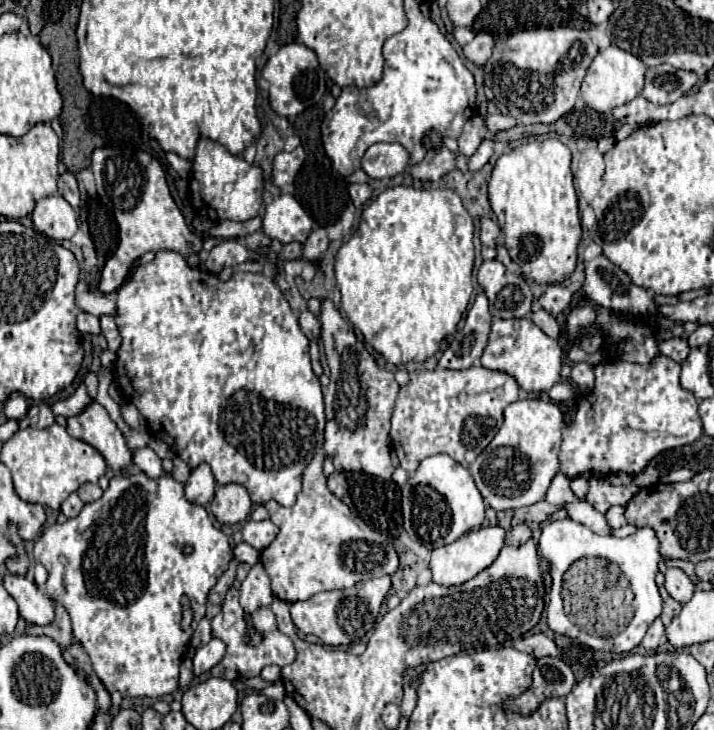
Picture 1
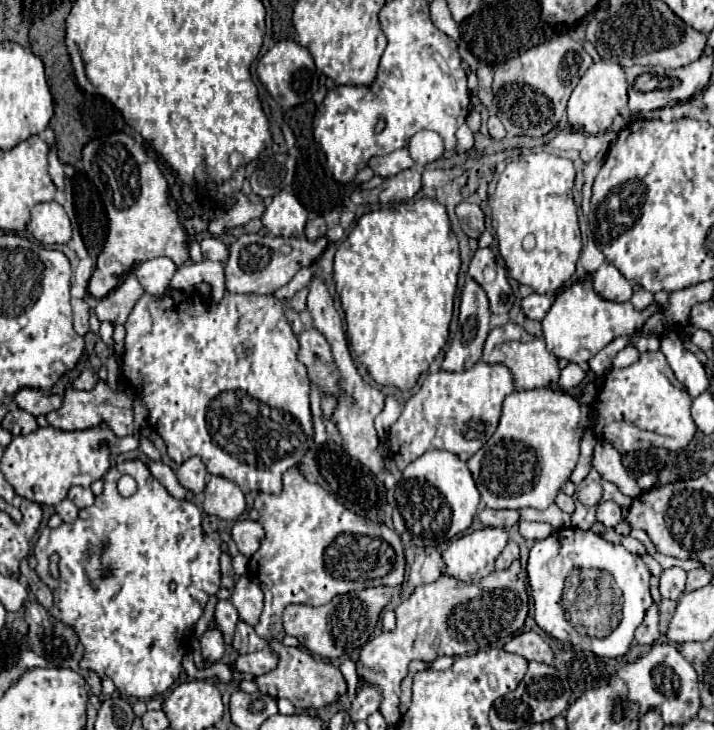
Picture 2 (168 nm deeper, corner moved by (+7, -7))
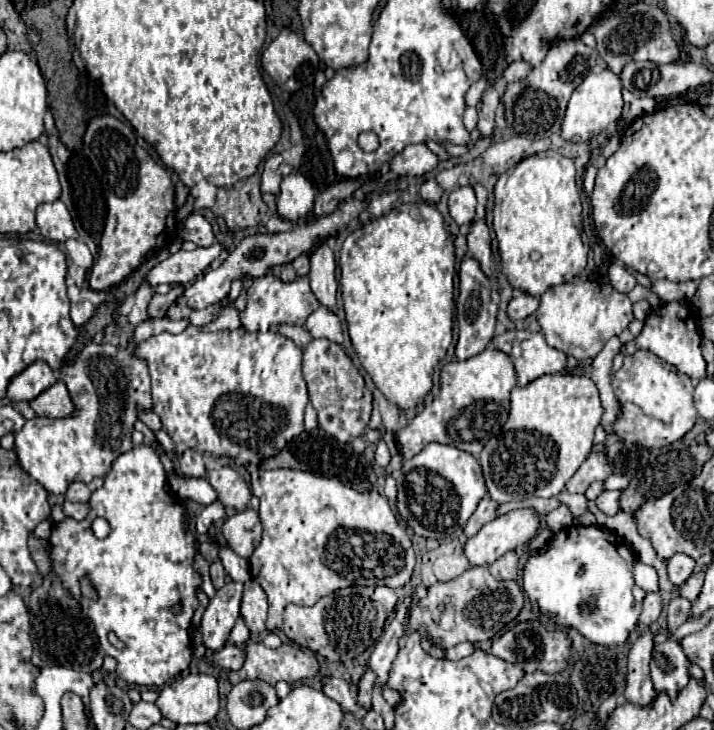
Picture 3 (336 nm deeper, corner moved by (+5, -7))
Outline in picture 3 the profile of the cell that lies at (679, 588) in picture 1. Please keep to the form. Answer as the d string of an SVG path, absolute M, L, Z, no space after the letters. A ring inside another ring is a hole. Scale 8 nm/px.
M675 553L669 563L667 563L667 571L669 571L669 581L673 585L683 585L687 581L687 577L693 573L695 561L689 555L683 553Z

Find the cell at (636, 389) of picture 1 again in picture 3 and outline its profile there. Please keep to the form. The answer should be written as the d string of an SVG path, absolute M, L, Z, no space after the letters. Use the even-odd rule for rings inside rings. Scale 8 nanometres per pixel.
M637 351L625 357L623 367L615 373L613 391L621 405L621 415L613 423L615 435L623 443L641 445L647 449L665 447L681 439L695 425L693 405L693 381L687 375L679 375L677 369L649 351Z

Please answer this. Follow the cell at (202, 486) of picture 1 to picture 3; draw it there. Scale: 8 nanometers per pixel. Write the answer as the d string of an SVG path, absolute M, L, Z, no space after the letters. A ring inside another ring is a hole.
M187 449L179 459L179 471L187 477L205 477L205 461L203 455L195 449Z

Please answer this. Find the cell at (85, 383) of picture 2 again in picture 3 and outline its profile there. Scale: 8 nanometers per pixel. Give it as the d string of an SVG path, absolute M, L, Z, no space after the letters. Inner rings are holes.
M151 319L141 323L135 329L133 341L125 343L125 345L97 345L93 341L89 341L75 357L71 363L63 363L59 369L59 377L65 379L65 385L69 385L71 389L71 399L73 399L73 413L79 415L71 415L65 419L45 419L45 417L35 417L31 421L27 421L23 425L21 431L15 433L15 451L19 455L21 467L23 471L27 471L33 479L37 479L49 493L65 493L67 485L73 481L83 481L89 483L95 477L103 477L109 469L111 463L125 451L131 449L131 433L133 433L133 425L139 419L137 411L149 411L153 409L153 401L151 401L151 391L149 391L149 373L147 373L147 365L145 359L137 357L135 349L141 341L167 331L167 323L171 323L169 319Z

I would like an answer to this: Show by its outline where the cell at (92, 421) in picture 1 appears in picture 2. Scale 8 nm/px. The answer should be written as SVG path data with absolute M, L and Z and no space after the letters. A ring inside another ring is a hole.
M99 381L93 391L67 389L65 397L63 397L63 407L59 411L49 413L47 421L51 423L51 427L63 429L63 431L91 429L91 427L99 427L99 425L105 423L115 433L115 437L119 437L119 439L135 433L135 429L133 429L133 403L131 403L131 397L125 391L113 391L107 385L107 381Z

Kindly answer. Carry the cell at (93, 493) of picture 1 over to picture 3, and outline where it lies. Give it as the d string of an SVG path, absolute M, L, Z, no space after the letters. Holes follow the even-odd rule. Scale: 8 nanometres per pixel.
M71 483L69 489L65 491L67 501L85 503L85 501L89 501L89 497L91 497L91 491L89 491L89 487L85 483Z

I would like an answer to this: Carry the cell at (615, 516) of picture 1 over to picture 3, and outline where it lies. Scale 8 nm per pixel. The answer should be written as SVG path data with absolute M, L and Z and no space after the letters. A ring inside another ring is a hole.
M603 491L599 493L595 503L605 515L615 515L619 511L619 495L621 491Z

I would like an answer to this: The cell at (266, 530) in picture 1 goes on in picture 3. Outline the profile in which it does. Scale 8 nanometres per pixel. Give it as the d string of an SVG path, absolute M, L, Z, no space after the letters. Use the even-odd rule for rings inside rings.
M243 509L225 519L221 533L227 545L243 559L249 559L255 547L261 543L261 521L257 511Z

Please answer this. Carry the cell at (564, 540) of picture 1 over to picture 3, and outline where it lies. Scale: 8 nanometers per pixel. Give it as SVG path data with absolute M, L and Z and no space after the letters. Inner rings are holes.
M571 525L553 535L539 555L529 557L523 569L523 589L535 613L549 615L557 625L577 629L591 643L621 645L635 629L641 613L641 603L631 593L635 585L633 563L635 555L615 533L597 525ZM579 567L585 567L583 575L577 575ZM591 595L595 605L591 605Z

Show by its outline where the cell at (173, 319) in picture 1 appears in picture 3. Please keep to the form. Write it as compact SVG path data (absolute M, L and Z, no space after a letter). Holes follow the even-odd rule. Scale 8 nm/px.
M189 325L179 335L153 335L137 347L137 355L149 363L153 411L161 417L163 429L175 439L179 455L185 449L195 449L215 457L233 457L239 465L259 465L259 461L277 455L293 437L303 433L303 411L309 403L301 373L303 353L279 333L247 333L243 329L203 333L199 327Z

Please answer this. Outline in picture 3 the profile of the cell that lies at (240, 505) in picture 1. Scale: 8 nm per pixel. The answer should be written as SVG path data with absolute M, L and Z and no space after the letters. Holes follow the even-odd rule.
M223 465L221 469L209 471L207 479L215 487L219 501L225 507L233 507L235 511L243 511L247 507L247 503L251 499L251 489L237 469Z

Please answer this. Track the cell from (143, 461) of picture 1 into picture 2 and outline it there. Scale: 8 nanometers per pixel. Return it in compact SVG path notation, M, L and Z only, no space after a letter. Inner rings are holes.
M149 463L149 471L151 471L151 475L153 475L161 485L167 487L167 491L169 491L173 497L177 497L177 499L187 497L187 489L183 489L183 487L179 485L179 481L177 481L177 477L175 477L175 473L173 473L171 467L167 467L167 465L163 465L163 463Z

